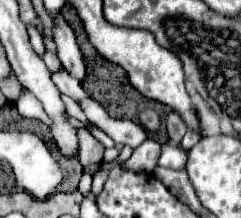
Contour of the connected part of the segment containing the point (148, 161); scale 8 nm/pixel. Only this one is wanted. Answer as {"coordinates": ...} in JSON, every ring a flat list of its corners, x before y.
{"coordinates":[[147,138,137,150,133,150,133,156,127,160,127,166,141,174,151,174,157,166,157,160,161,156,161,144]]}

